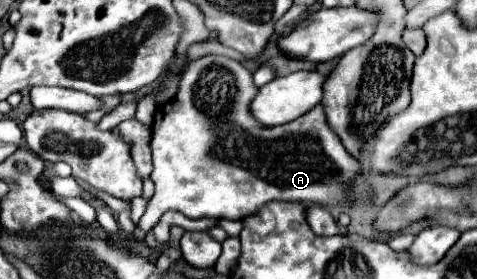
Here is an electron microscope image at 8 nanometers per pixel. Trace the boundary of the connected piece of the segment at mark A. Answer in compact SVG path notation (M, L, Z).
M206 55L188 63L180 75L176 97L160 105L154 115L150 141L154 171L150 177L156 183L156 193L148 201L146 213L138 223L144 231L150 231L168 209L180 211L190 219L244 219L272 199L316 205L350 205L350 181L358 175L360 165L350 153L346 153L340 137L328 127L322 103L286 125L264 127L248 117L248 101L252 101L256 91L258 87L252 83L252 73L240 61Z

